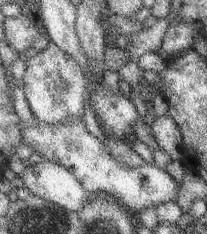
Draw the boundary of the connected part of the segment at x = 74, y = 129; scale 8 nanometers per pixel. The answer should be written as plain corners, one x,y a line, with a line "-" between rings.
82,118
74,119
66,125
52,125
36,119
32,122
21,121
20,137
22,145
28,145
33,152
36,151
42,157
42,162
52,161
70,169
89,196
112,195
134,216
139,216
146,207
174,200
181,186
165,169
148,163
140,167
129,167
120,156
112,157
106,141
100,141
88,132

